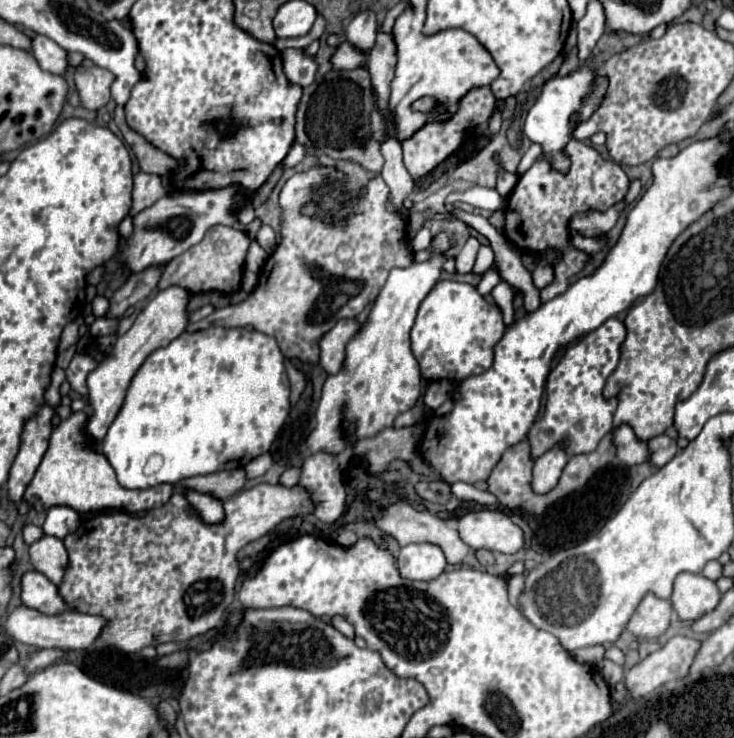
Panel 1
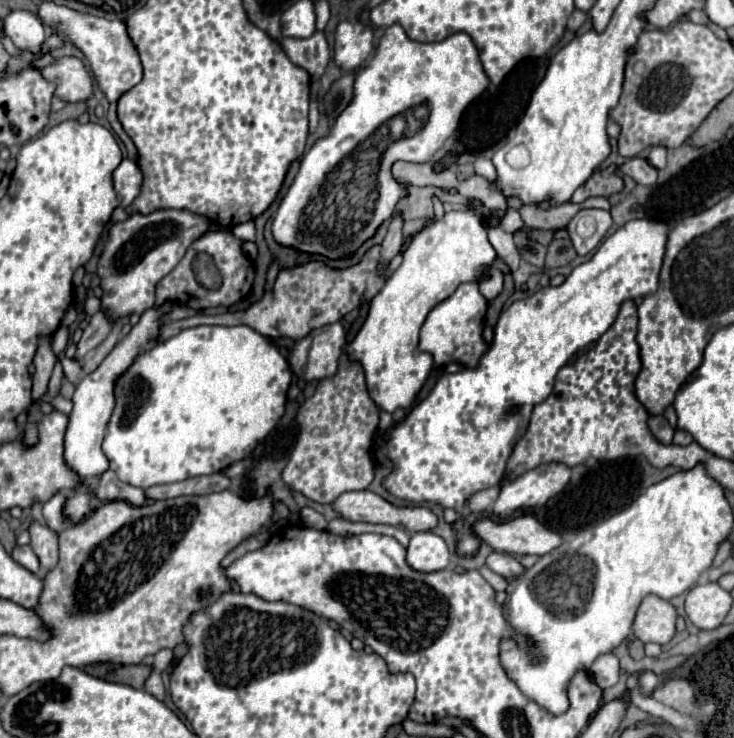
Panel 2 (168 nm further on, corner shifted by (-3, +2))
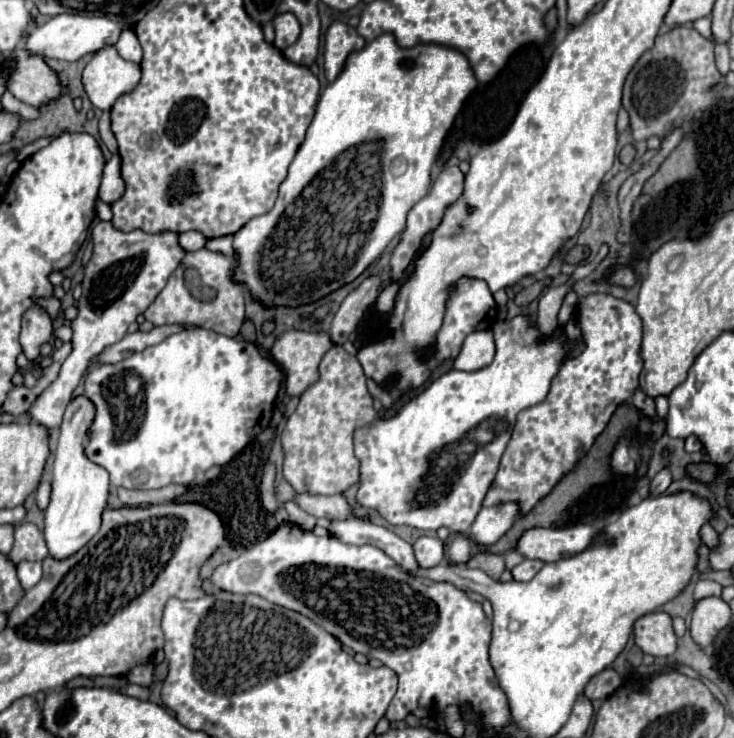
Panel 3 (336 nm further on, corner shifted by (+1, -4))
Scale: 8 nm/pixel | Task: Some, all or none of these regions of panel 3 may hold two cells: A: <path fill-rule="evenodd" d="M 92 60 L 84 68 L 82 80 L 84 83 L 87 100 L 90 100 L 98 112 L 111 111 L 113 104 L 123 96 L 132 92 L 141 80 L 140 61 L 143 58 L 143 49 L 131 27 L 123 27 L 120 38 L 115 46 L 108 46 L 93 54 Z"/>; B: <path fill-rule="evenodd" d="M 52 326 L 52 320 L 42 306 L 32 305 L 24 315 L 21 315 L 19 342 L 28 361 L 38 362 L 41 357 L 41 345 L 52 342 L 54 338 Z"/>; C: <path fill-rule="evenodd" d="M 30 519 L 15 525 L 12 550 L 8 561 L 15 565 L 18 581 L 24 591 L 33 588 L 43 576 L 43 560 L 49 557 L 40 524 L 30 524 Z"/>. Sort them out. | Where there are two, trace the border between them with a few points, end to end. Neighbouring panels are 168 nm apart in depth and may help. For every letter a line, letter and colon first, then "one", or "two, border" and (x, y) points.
A: two, border (115, 46), (115, 49), (123, 57), (138, 63)
B: one
C: two, border (42, 561), (23, 559), (15, 565)

